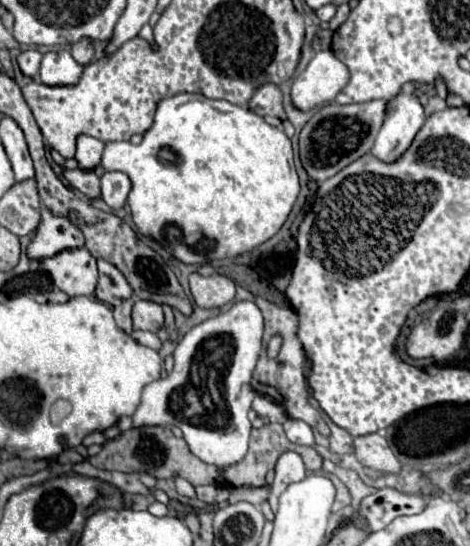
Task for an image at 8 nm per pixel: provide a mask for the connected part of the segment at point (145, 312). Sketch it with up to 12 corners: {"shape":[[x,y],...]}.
{"shape":[[138,299],[132,309],[134,329],[156,333],[164,325],[158,303]]}

